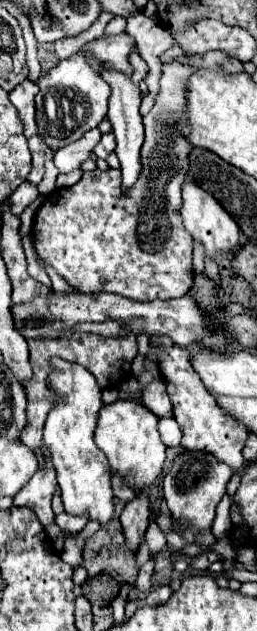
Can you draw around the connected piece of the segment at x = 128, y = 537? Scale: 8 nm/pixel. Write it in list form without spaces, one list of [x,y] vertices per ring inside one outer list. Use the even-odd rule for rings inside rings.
[[[139,494],[135,500],[127,502],[125,510],[119,516],[123,534],[125,534],[125,542],[127,542],[129,550],[133,550],[133,552],[139,548],[141,540],[145,538],[145,532],[149,526],[149,514],[151,514],[149,500],[143,494]]]

